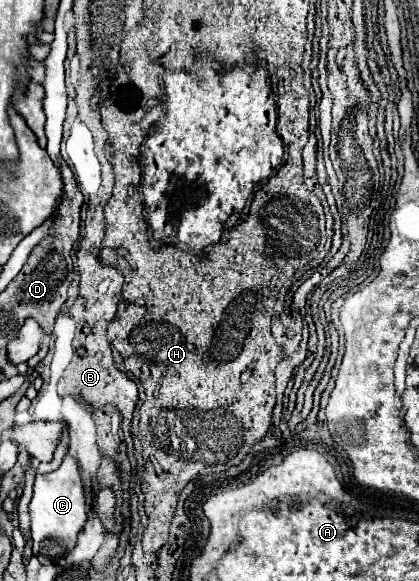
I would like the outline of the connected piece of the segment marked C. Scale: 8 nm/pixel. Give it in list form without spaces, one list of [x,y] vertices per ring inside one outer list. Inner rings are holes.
[[[65,456],[63,464],[55,472],[35,478],[29,514],[31,514],[33,554],[39,558],[41,564],[57,562],[75,548],[77,536],[87,522],[87,500],[75,458]]]

